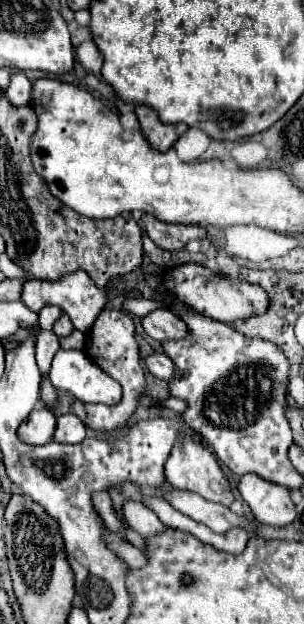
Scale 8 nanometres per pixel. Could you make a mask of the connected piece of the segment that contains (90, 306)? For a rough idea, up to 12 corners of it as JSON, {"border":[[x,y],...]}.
{"border":[[87,271],[27,281],[21,301],[57,305],[87,333],[105,303],[139,291],[97,287]]}

